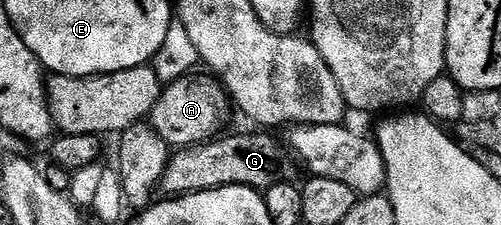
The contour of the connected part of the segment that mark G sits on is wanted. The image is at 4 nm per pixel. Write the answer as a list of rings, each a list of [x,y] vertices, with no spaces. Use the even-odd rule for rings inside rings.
[[[259,133],[263,134],[219,136],[198,146],[176,149],[170,155],[158,189],[164,190],[167,196],[199,194],[202,190],[216,190],[222,186],[248,186],[262,192],[278,182],[292,181],[296,177],[292,155],[279,147],[277,139],[267,135],[270,133]]]

